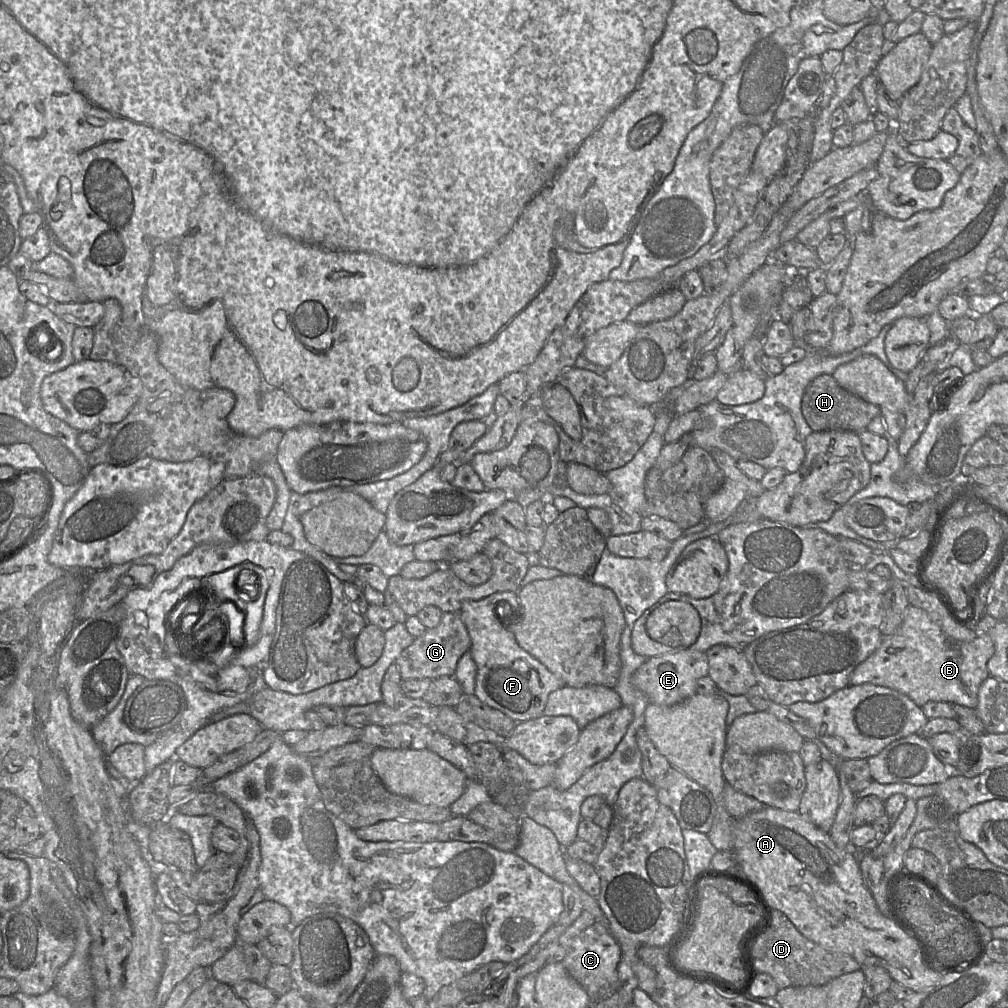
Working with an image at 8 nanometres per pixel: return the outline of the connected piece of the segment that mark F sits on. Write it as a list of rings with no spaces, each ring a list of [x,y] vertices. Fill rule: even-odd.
[[[504,591],[491,594],[481,600],[465,601],[462,603],[459,613],[471,639],[469,652],[477,666],[474,694],[485,704],[500,710],[518,723],[544,715],[549,694],[565,686],[565,683],[538,659],[519,646],[514,634],[508,628],[507,619],[510,618],[512,609],[521,611],[517,593]]]

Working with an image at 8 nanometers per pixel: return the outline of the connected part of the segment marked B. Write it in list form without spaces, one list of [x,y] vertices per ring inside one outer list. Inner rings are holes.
[[[908,605],[904,619],[890,636],[882,637],[878,648],[856,666],[849,677],[849,685],[871,683],[894,689],[908,696],[920,708],[928,702],[947,702],[969,708],[978,705],[980,685],[989,676],[987,662],[994,654],[994,643],[987,633],[978,635],[971,642],[956,641],[948,637],[924,610]]]

